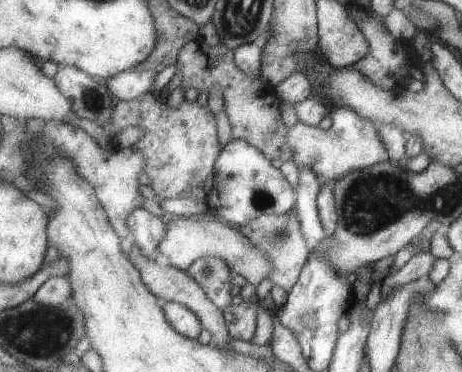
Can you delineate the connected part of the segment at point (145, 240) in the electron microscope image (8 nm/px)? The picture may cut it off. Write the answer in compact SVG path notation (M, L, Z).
M139 208L130 217L129 223L134 231L133 241L136 241L146 256L155 262L168 262L161 246L168 235L169 219Z

